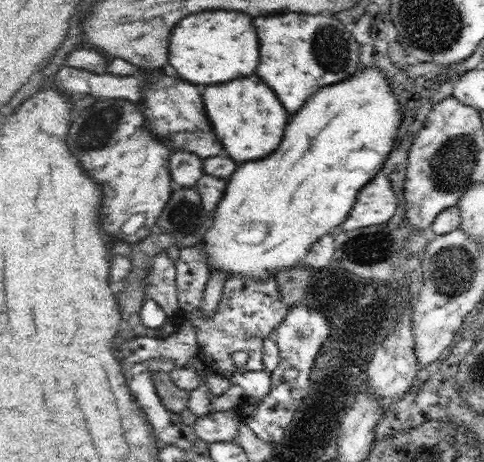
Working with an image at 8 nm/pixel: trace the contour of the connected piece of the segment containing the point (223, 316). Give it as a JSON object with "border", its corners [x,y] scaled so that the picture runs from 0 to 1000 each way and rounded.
{"border":[[[488,593],[467,604],[452,662],[434,686],[424,686],[411,662],[388,693],[407,721],[405,738],[413,753],[409,771],[419,790],[444,812],[461,816],[463,807],[502,805],[477,784],[477,768],[494,758],[514,766],[506,799],[523,805],[543,801],[543,740],[552,727],[566,725],[568,710],[593,677],[593,660],[583,654],[570,600],[514,604]]]}

